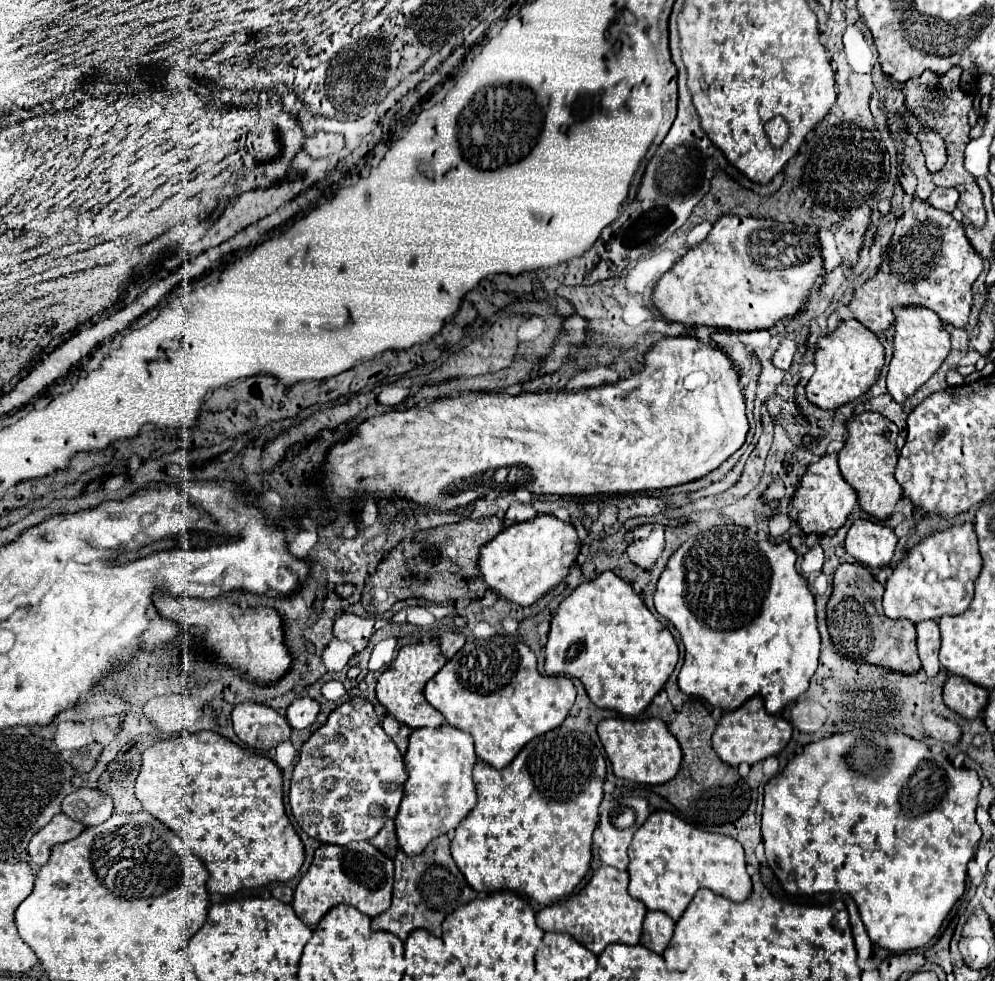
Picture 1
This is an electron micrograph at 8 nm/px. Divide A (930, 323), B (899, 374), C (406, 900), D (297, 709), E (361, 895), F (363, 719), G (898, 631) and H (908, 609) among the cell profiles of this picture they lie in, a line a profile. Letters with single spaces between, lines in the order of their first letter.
A B
C
D
E
F
G
H

